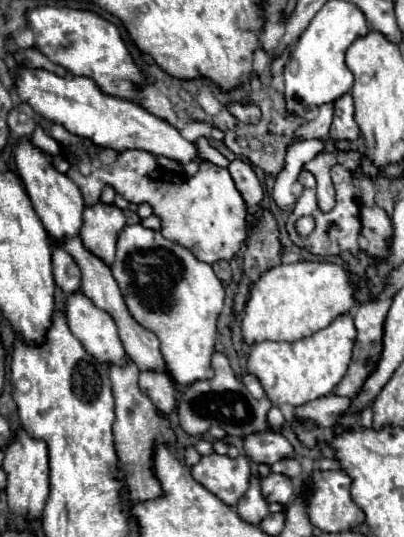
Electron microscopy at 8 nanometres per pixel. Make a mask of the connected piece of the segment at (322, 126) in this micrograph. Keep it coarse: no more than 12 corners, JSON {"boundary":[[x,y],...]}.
{"boundary":[[322,104],[314,122],[300,126],[298,140],[328,138],[334,104]]}

